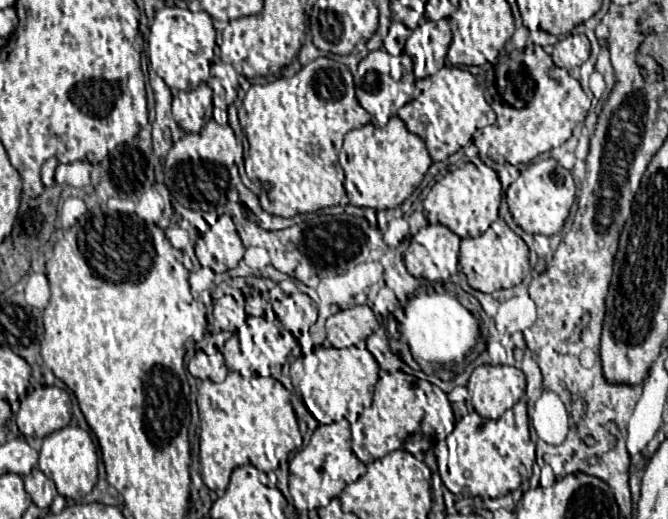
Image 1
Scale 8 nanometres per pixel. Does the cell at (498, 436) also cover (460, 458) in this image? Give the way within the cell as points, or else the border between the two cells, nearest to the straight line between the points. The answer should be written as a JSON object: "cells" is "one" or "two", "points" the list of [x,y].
{"cells":"one","points":[[481,437],[465,459]]}

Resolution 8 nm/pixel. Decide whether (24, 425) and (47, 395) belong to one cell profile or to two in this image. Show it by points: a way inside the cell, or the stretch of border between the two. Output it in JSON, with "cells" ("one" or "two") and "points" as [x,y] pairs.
{"cells":"one","points":[[31,421]]}

